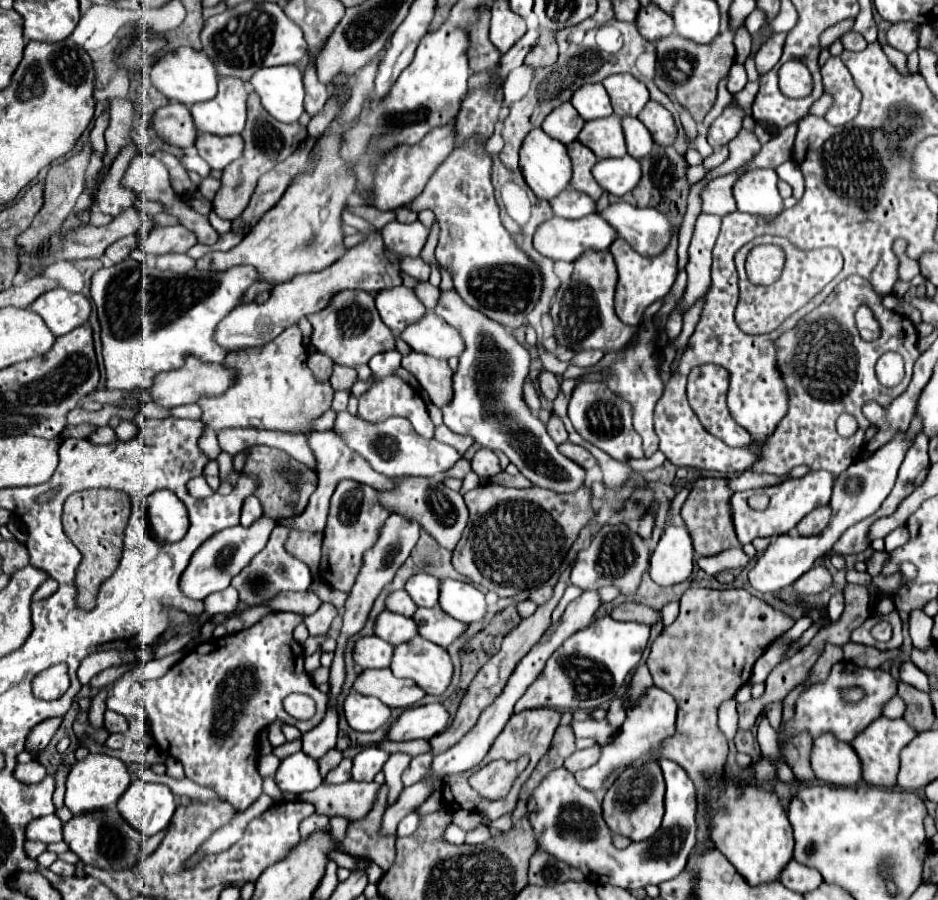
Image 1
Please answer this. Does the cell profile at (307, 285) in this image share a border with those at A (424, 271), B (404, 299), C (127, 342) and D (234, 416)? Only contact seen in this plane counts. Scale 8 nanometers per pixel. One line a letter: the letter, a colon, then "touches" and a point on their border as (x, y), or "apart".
A: touches (400, 265)
B: touches (388, 288)
C: touches (216, 328)
D: touches (266, 343)

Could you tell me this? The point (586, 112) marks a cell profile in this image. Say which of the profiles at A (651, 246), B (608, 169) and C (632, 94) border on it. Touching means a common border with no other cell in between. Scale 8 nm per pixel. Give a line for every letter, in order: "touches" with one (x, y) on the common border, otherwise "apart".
A: apart
B: apart
C: touches (608, 96)

